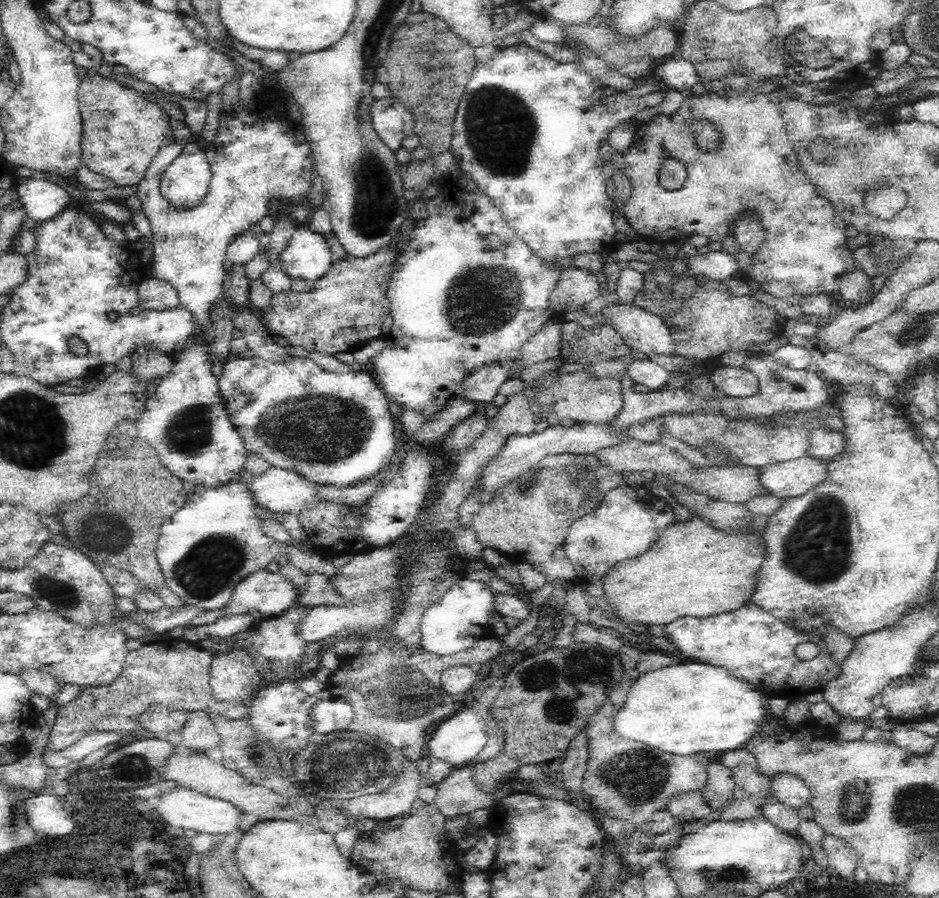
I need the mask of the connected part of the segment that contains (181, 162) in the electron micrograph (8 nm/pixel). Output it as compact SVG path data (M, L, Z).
M186 143L162 171L159 191L170 208L186 211L201 204L210 177L210 165L199 143Z

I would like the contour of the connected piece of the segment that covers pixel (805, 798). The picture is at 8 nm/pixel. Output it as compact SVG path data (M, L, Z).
M781 772L771 777L770 792L782 804L796 810L810 804L810 791L804 781L796 775Z

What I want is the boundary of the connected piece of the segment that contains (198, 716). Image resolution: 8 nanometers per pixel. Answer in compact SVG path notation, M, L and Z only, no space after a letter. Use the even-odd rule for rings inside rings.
M207 708L191 711L187 715L180 733L183 736L181 747L216 754L218 747L217 730Z

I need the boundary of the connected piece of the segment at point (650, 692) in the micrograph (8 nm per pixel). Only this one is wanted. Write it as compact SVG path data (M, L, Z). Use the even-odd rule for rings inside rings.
M690 662L636 674L638 676L629 678L630 685L626 688L623 703L617 707L611 723L618 736L641 743L642 746L652 746L676 756L692 756L702 752L717 752L721 755L726 751L744 749L747 740L758 734L768 720L767 696L747 682L730 676L722 668Z

